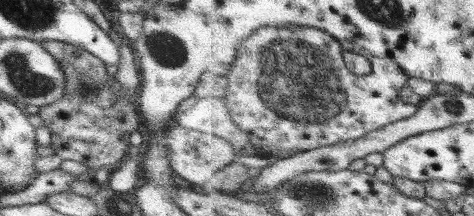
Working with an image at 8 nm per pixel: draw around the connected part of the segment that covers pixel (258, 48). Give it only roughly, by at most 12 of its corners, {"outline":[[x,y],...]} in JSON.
{"outline":[[265,27],[226,75],[262,155],[416,115],[393,58],[355,75],[311,27]]}

